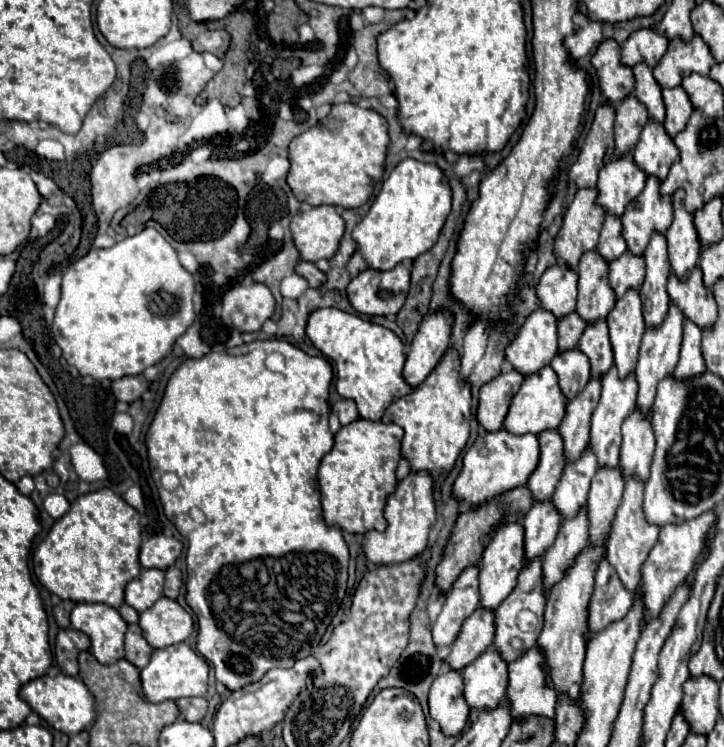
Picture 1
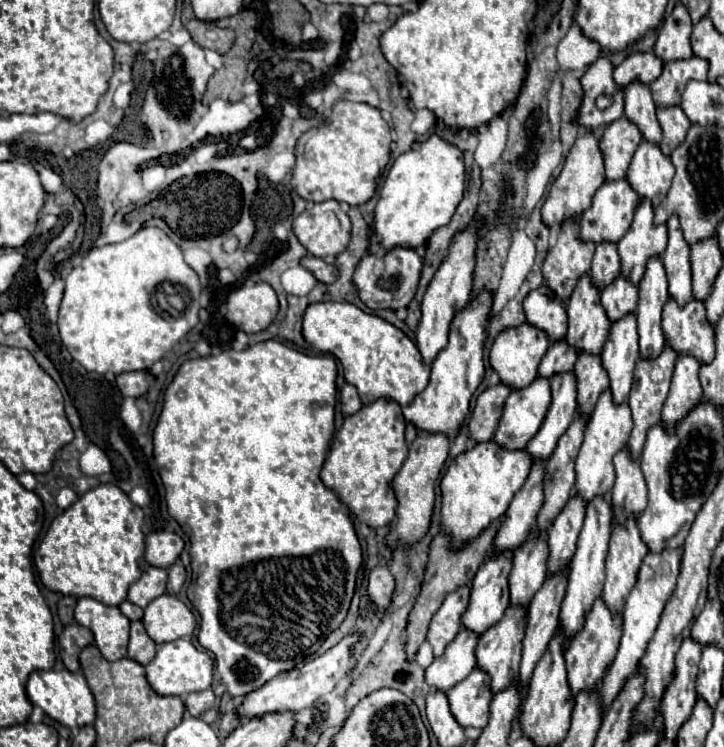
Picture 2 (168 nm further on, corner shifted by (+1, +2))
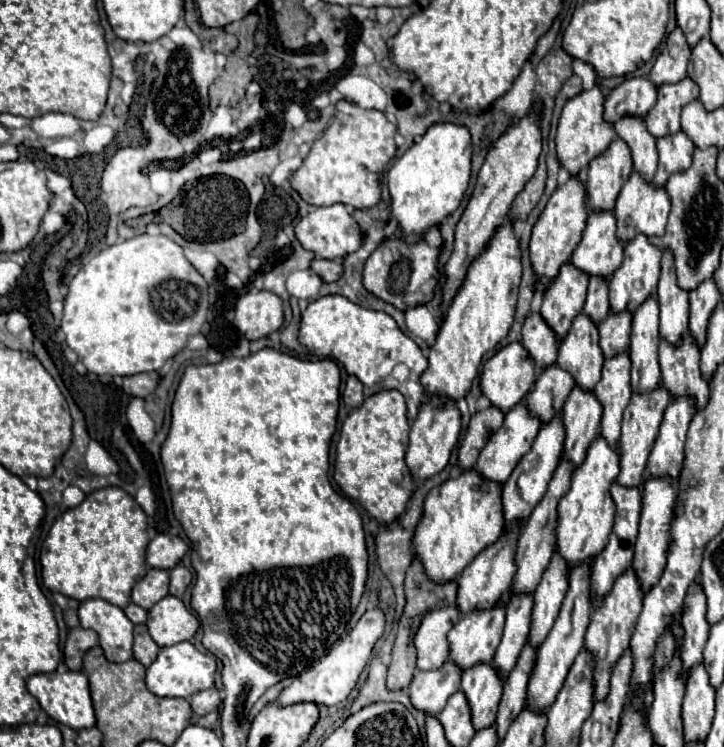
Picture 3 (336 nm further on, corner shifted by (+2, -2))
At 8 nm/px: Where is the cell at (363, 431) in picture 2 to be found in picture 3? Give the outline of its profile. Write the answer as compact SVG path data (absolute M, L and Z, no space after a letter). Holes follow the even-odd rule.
M382 390L368 396L362 406L348 414L340 430L334 480L348 498L358 500L364 510L382 524L392 524L400 514L404 514L414 490L414 478L404 462L408 432L406 402L398 390Z

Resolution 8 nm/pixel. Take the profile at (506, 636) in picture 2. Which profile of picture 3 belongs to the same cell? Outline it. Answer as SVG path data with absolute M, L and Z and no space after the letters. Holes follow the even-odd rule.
M478 664L462 674L460 690L470 702L474 730L484 730L496 722L498 702L502 696L504 682L496 674L492 664Z

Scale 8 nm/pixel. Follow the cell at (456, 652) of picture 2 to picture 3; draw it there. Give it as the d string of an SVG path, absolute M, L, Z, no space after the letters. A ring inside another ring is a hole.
M446 662L438 670L414 674L408 686L412 706L426 716L438 716L444 710L448 696L458 692L460 676L462 672L452 662Z

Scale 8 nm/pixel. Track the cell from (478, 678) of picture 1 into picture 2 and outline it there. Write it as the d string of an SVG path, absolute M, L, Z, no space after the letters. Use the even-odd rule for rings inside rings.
M479 666L457 686L447 692L451 712L461 726L477 726L485 728L489 722L489 706L491 706L491 686L487 686L491 678L479 670Z

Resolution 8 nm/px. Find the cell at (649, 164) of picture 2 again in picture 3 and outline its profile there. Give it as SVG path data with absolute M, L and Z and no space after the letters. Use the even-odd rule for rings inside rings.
M632 172L632 176L624 184L624 188L616 200L616 208L614 208L614 216L618 222L618 240L622 242L622 246L626 246L626 242L634 240L636 234L662 236L668 214L670 214L670 198L668 198L666 190L644 182L636 172Z

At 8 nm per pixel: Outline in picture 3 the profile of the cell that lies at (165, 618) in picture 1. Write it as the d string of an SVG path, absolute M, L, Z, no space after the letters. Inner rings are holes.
M166 596L148 610L148 632L158 646L192 640L200 622L176 596Z

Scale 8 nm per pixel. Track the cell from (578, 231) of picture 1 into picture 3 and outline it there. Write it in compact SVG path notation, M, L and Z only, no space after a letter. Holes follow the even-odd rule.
M570 262L560 268L556 280L546 288L540 314L544 322L554 330L558 342L566 338L572 320L582 312L586 300L588 278L584 272L576 270Z

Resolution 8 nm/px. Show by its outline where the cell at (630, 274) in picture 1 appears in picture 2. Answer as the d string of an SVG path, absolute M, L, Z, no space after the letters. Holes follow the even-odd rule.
M621 274L601 292L601 304L611 322L619 320L629 312L635 312L637 300L639 300L639 288Z

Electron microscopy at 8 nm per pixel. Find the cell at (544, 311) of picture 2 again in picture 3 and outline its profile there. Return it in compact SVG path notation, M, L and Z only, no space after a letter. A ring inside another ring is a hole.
M540 314L526 318L522 326L522 346L526 346L530 358L534 358L534 366L538 370L544 370L546 366L552 366L556 362L558 338Z

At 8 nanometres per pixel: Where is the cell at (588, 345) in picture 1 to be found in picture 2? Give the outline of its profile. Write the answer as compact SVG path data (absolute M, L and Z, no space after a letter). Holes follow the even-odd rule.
M581 350L573 372L577 376L577 412L591 414L599 394L609 388L609 376L601 362L601 354L587 354Z

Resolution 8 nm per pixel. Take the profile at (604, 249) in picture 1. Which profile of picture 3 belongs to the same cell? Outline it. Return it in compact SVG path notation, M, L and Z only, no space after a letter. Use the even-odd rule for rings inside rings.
M590 278L588 284L588 298L584 304L584 314L594 322L602 322L606 314L610 312L608 304L608 282L604 278Z

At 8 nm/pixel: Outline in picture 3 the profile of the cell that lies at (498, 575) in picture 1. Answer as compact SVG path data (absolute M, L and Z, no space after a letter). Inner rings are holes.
M496 604L490 610L476 610L464 614L454 630L448 632L448 652L460 670L468 670L476 664L490 664L492 656L502 640L504 606Z

